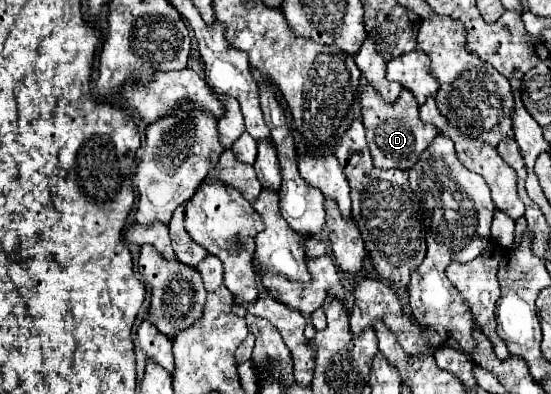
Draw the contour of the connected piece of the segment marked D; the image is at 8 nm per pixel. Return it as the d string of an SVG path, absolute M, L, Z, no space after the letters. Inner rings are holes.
M368 86L362 92L362 116L364 116L366 140L372 154L372 162L380 170L398 168L402 172L408 172L414 166L414 162L418 162L420 154L438 136L438 130L434 126L426 126L420 122L416 98L408 90L402 92L402 98L398 98L396 104L388 104L382 102L380 94L372 86Z

